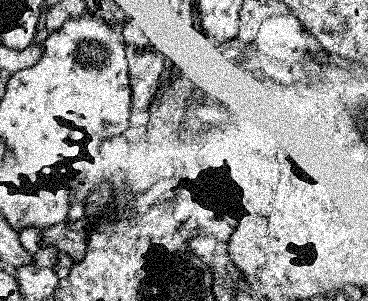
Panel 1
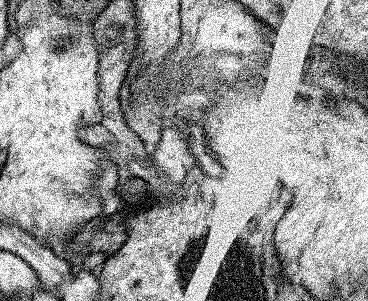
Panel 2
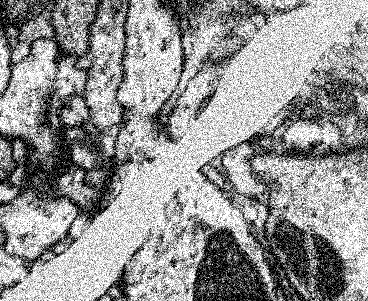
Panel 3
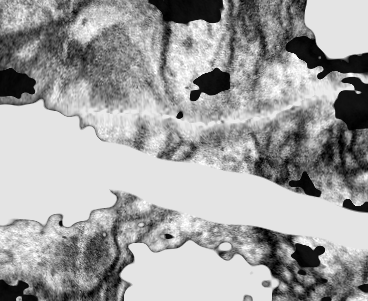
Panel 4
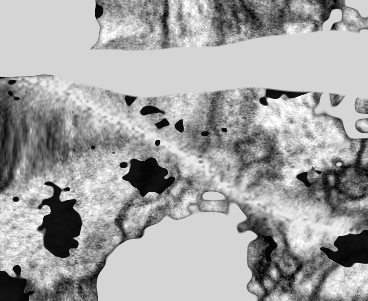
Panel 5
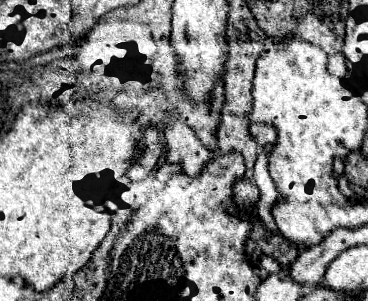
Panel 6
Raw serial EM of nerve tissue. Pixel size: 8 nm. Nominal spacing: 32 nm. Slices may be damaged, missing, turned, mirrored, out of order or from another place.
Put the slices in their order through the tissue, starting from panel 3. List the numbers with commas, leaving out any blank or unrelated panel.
3, 4, 5, 6, 2, 1

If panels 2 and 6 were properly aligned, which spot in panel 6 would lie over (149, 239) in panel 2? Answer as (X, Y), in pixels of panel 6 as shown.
(220, 244)

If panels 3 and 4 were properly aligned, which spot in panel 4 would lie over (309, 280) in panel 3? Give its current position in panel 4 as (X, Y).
(82, 274)

